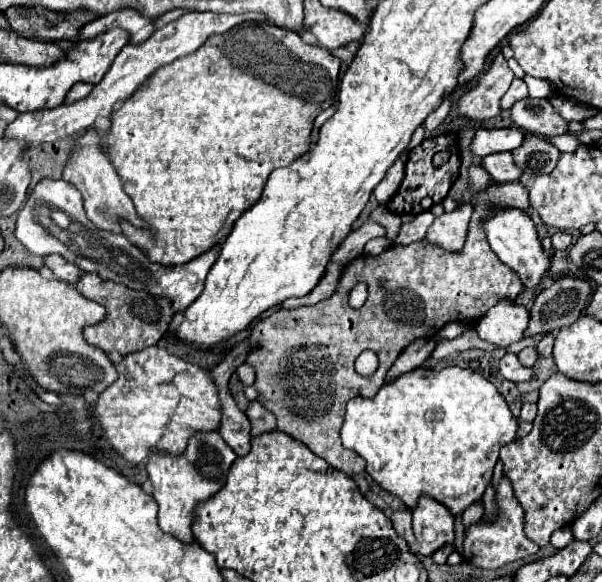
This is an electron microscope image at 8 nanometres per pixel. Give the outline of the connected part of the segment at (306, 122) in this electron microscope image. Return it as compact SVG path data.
M243 23L227 33L209 37L205 45L199 47L197 53L185 55L181 59L177 59L175 63L159 69L159 73L155 73L153 77L149 77L145 81L145 85L141 85L125 103L119 111L113 113L113 125L109 129L109 155L111 155L111 163L117 169L121 181L123 181L123 189L125 193L131 197L135 211L139 213L139 217L143 217L151 229L157 231L157 237L153 239L149 235L149 231L143 229L135 229L133 225L123 223L123 233L129 237L131 243L135 243L139 249L143 249L143 253L149 253L149 259L153 263L161 263L165 267L175 267L175 265L183 265L189 263L193 259L197 259L199 255L203 255L207 249L213 249L215 245L221 245L225 241L225 237L229 235L229 229L225 229L227 217L233 211L231 217L231 225L235 219L241 217L243 211L247 211L251 205L255 205L255 201L261 197L263 185L269 177L269 173L277 167L285 167L291 165L295 159L299 159L301 155L305 155L311 149L311 129L313 129L313 121L315 117L331 107L335 103L335 87L337 87L337 71L341 69L341 61L337 57L333 57L327 49L323 47L315 47L315 45L307 45L299 33L291 33L287 29L277 29L277 25L259 25L259 23Z

